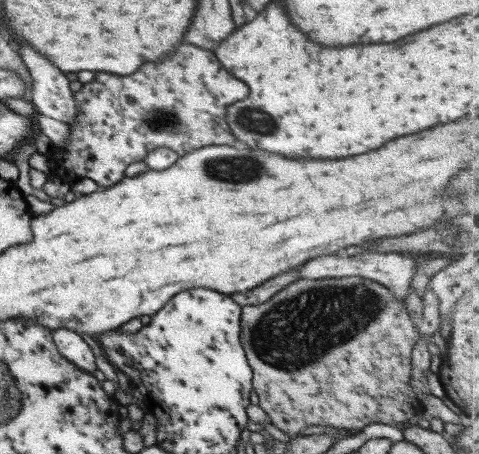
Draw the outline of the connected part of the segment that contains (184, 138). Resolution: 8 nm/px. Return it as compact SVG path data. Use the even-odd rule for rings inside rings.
M181 45L177 49L177 55L171 55L161 63L145 63L145 67L133 75L95 73L93 81L74 93L79 114L76 121L69 123L72 129L70 139L62 147L53 146L50 155L56 164L51 175L70 181L89 178L97 185L109 187L123 180L128 165L143 161L150 151L158 147L172 149L181 156L200 146L233 145L238 139L235 139L227 125L225 111L231 103L241 101L247 95L249 87L225 71L213 52L203 51L193 45Z

